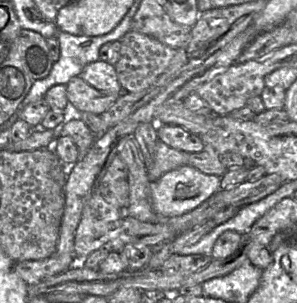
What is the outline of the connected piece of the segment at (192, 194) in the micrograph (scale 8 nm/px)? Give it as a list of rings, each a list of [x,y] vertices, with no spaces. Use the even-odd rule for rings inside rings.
[[[183,165],[150,182],[150,201],[160,217],[186,214],[220,189],[221,177]]]

